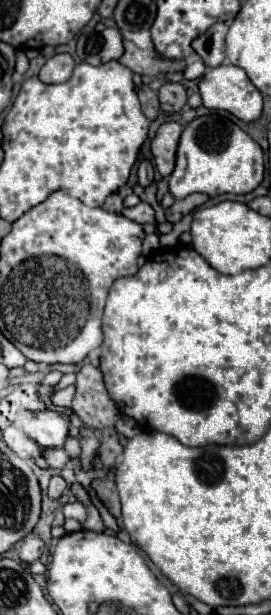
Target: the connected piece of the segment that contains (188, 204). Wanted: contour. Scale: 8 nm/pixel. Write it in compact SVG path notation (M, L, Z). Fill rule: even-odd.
M191 194L191 196L183 198L183 200L175 200L173 206L167 210L167 216L169 216L169 220L179 220L181 216L189 214L193 208L205 204L207 200L209 200L207 194Z

